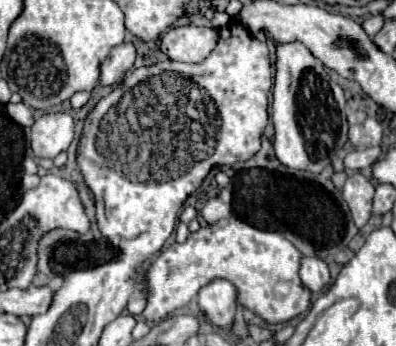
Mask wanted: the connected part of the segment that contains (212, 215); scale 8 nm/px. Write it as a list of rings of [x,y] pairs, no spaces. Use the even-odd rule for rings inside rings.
[[[224,188],[224,190],[220,190],[218,196],[214,196],[206,202],[206,206],[202,208],[202,216],[208,224],[214,224],[222,218],[228,218],[230,210],[232,210],[232,192],[228,188]]]

